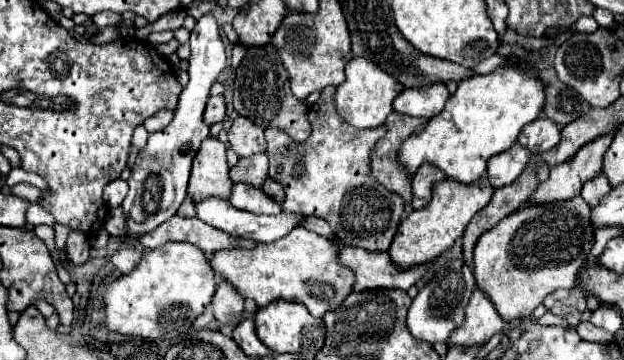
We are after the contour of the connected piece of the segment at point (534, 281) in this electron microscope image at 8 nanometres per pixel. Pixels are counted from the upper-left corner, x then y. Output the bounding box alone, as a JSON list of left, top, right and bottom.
[474,196,594,322]

